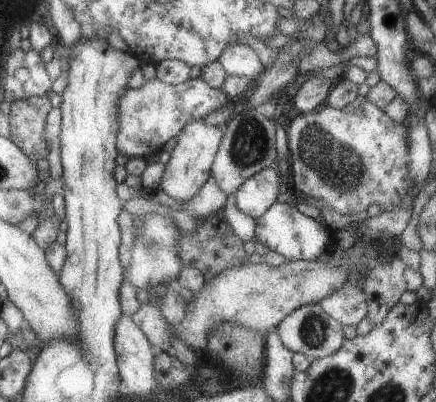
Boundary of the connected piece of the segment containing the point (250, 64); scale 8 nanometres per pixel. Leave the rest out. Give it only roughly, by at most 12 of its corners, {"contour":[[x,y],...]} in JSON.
{"contour":[[246,44],[227,45],[218,61],[226,75],[252,81],[264,71]]}

